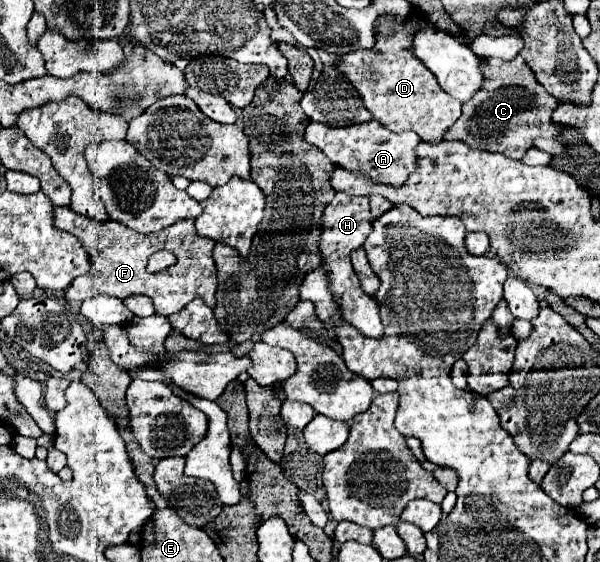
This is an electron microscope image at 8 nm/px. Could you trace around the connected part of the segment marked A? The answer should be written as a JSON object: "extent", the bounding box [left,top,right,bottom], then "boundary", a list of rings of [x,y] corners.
{"extent":[305,119,421,187],"boundary":[[[375,119],[349,127],[327,127],[323,123],[309,123],[305,129],[305,141],[319,147],[333,165],[345,167],[347,171],[361,171],[363,175],[369,175],[369,179],[391,187],[401,187],[401,183],[405,183],[405,179],[417,169],[415,149],[417,143],[421,143],[419,135],[415,135],[413,131],[393,133]]]}

